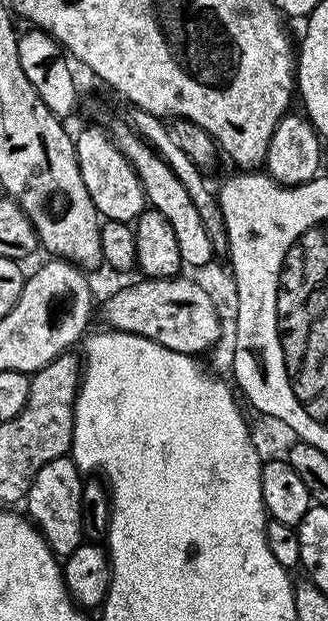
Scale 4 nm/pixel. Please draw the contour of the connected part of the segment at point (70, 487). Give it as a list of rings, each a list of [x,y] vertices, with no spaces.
[[[72,456],[51,459],[33,476],[29,493],[23,502],[24,512],[37,526],[43,539],[58,558],[64,559],[73,554],[83,543],[83,519],[81,518],[81,500],[85,481]]]

